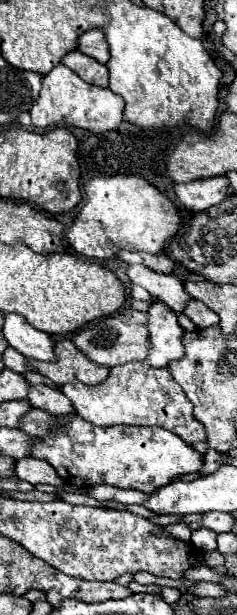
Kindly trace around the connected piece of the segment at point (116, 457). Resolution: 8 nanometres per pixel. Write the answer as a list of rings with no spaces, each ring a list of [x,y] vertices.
[[[76,413],[64,415],[60,421],[64,423],[62,433],[54,433],[42,441],[34,439],[32,457],[48,461],[64,481],[76,485],[112,485],[152,493],[152,489],[172,483],[178,475],[200,473],[204,465],[204,457],[192,445],[162,427],[96,427]]]

